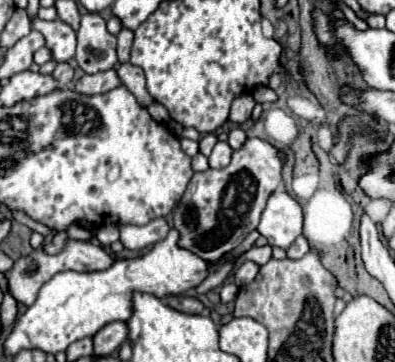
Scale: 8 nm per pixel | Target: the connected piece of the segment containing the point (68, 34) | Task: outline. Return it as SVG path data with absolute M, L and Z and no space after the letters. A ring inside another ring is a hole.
M33 17L31 27L43 33L47 47L51 51L51 61L69 63L75 57L75 31L67 23L59 19L41 21L39 17Z

